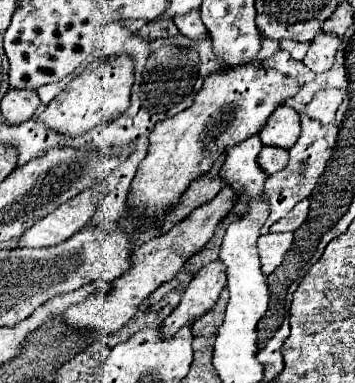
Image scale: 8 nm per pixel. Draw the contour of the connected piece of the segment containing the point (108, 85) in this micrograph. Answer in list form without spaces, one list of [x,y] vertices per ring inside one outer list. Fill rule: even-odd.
[[[109,56],[103,60],[95,60],[85,68],[81,76],[73,78],[67,88],[47,104],[47,108],[39,114],[39,122],[43,122],[45,128],[69,138],[83,136],[91,128],[119,118],[129,108],[131,84],[133,68],[127,56]]]

